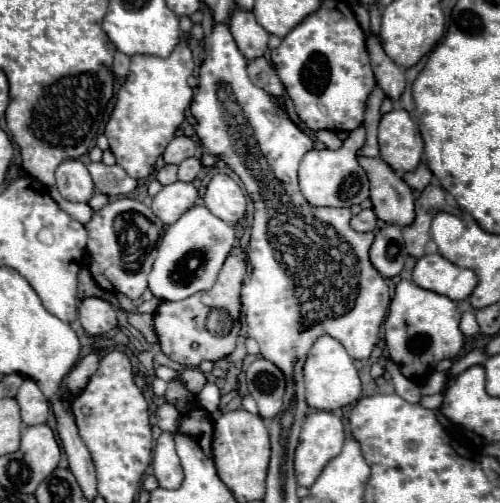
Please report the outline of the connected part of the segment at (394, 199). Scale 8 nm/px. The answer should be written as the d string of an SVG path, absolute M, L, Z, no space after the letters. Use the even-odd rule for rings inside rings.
M360 157L358 163L370 179L370 199L376 217L384 223L410 227L414 223L412 189L380 157Z

